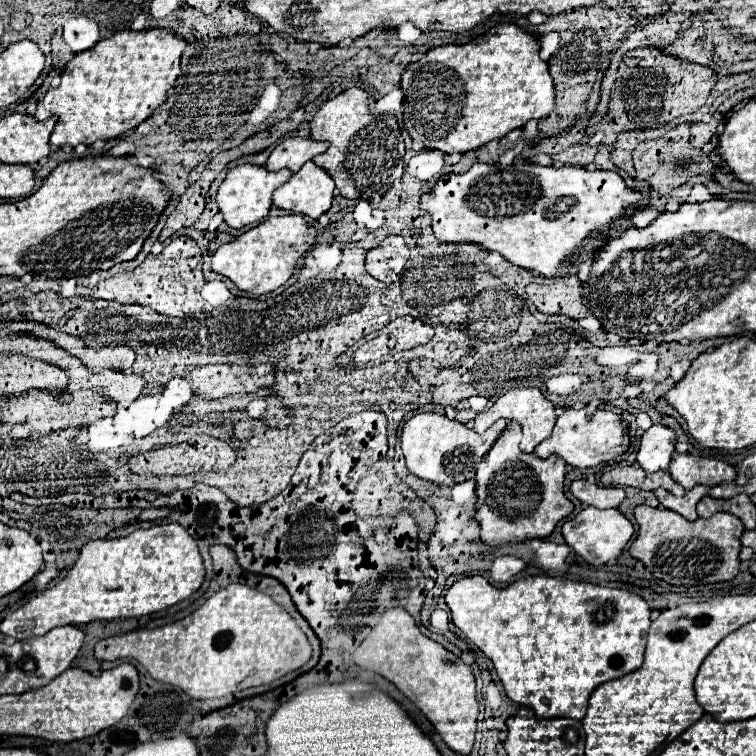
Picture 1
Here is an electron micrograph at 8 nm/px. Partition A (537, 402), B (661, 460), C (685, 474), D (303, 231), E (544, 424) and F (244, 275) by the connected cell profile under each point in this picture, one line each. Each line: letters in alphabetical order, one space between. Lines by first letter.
A E
B
C
D F

